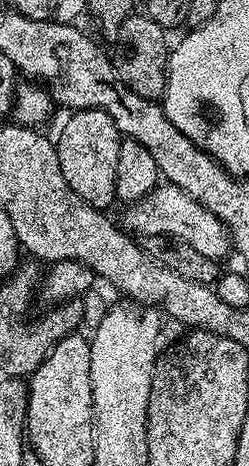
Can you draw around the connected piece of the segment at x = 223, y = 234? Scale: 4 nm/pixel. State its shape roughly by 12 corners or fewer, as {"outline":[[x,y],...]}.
{"outline":[[160,182],[128,210],[138,236],[177,237],[216,261],[227,226],[185,189]]}

